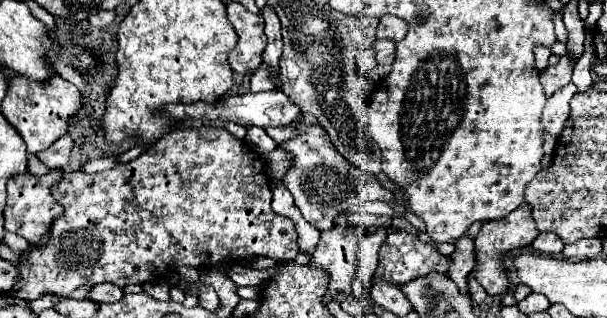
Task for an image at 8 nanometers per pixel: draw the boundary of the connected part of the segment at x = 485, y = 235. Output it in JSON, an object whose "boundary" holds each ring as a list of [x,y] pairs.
{"boundary":[[[526,204],[520,206],[520,210],[514,210],[512,214],[504,216],[502,220],[490,220],[480,228],[480,232],[474,238],[476,264],[474,264],[472,272],[474,272],[474,278],[480,282],[480,286],[490,296],[504,296],[512,288],[512,282],[506,276],[506,266],[502,264],[504,254],[524,248],[524,246],[530,246],[538,234],[540,232],[536,230],[536,226],[532,222],[532,216],[530,216],[530,210],[526,208]]]}

